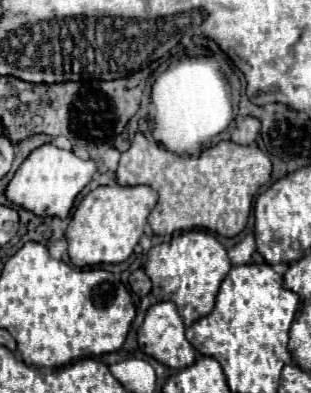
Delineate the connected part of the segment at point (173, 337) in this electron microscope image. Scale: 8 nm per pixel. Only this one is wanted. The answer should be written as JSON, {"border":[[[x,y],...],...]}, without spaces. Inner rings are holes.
{"border":[[[157,302],[147,310],[143,326],[139,328],[139,348],[147,356],[159,360],[161,364],[165,364],[167,368],[173,368],[173,370],[191,366],[197,356],[197,350],[185,338],[185,326],[183,326],[183,320],[177,312],[177,306],[173,306],[173,302]]]}

